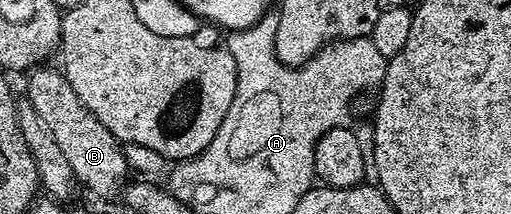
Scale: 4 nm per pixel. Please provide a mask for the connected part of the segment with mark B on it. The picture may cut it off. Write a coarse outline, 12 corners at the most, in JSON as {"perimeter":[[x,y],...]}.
{"perimeter":[[30,72],[26,102],[78,182],[116,194],[129,160],[66,76]]}

